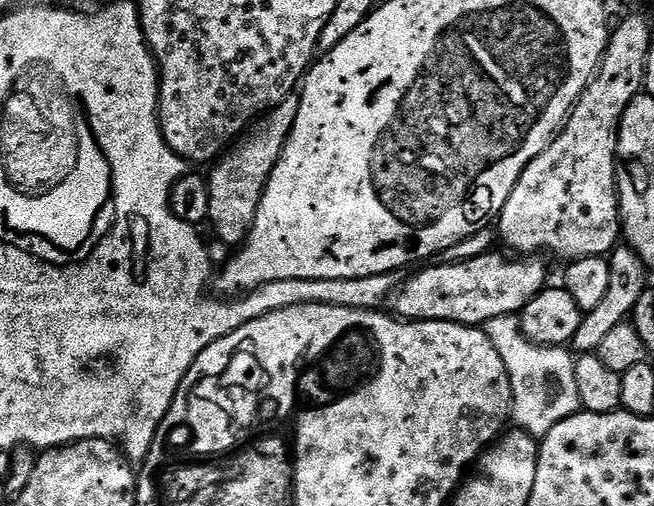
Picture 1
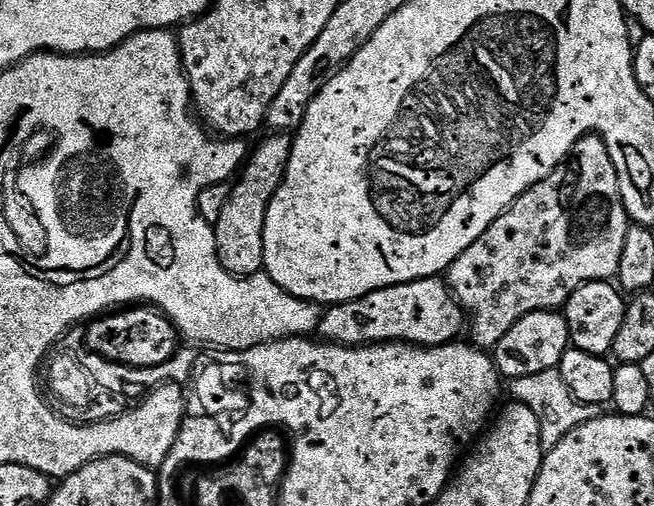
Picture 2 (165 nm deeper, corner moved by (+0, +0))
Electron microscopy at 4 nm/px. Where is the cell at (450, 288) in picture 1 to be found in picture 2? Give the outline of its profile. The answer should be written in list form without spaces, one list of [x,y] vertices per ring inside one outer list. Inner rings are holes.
[[[431,276],[414,282],[386,286],[357,300],[325,307],[318,332],[325,341],[346,344],[350,348],[393,342],[436,348],[439,344],[453,343],[463,328],[465,331],[464,309],[452,295],[447,283]]]

